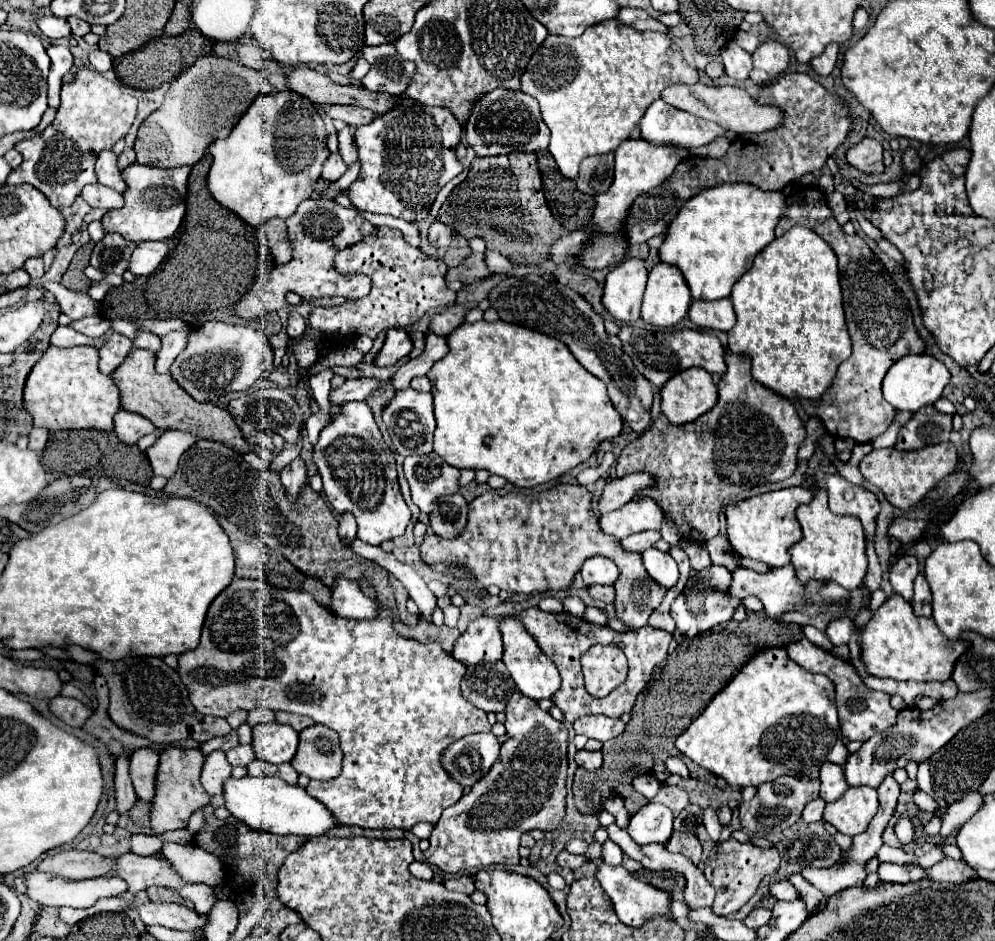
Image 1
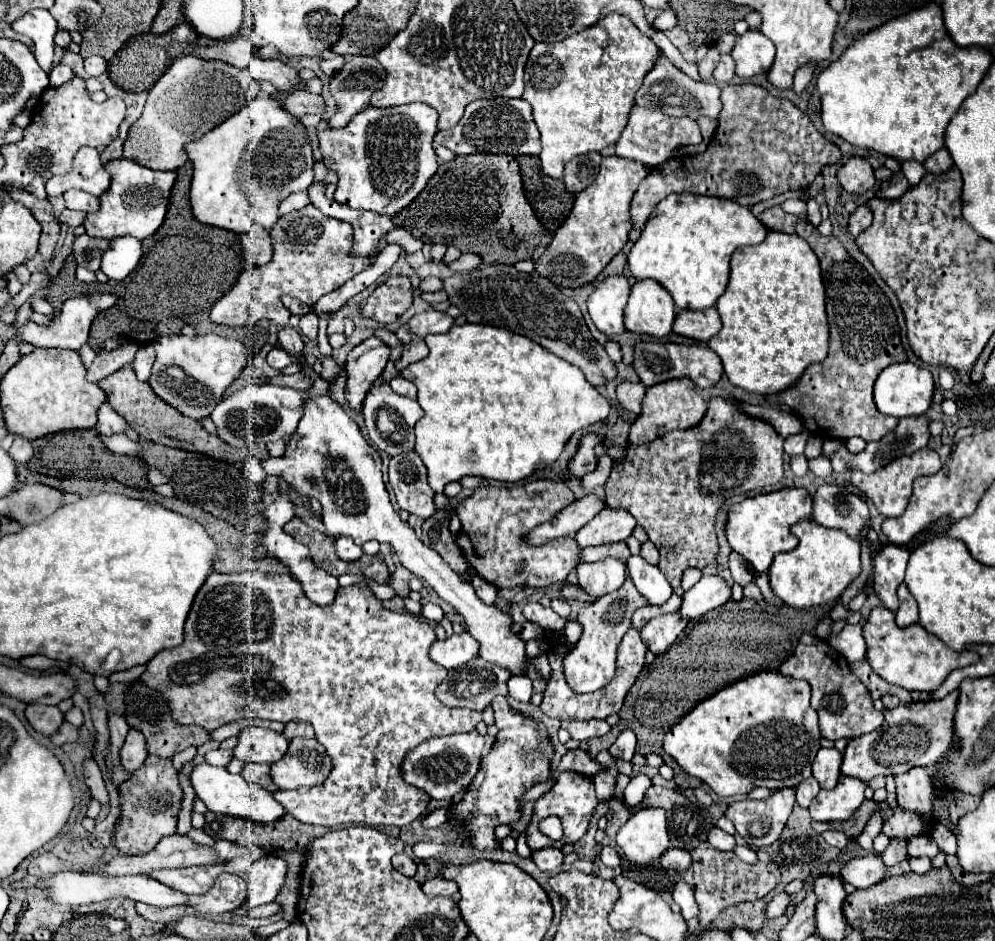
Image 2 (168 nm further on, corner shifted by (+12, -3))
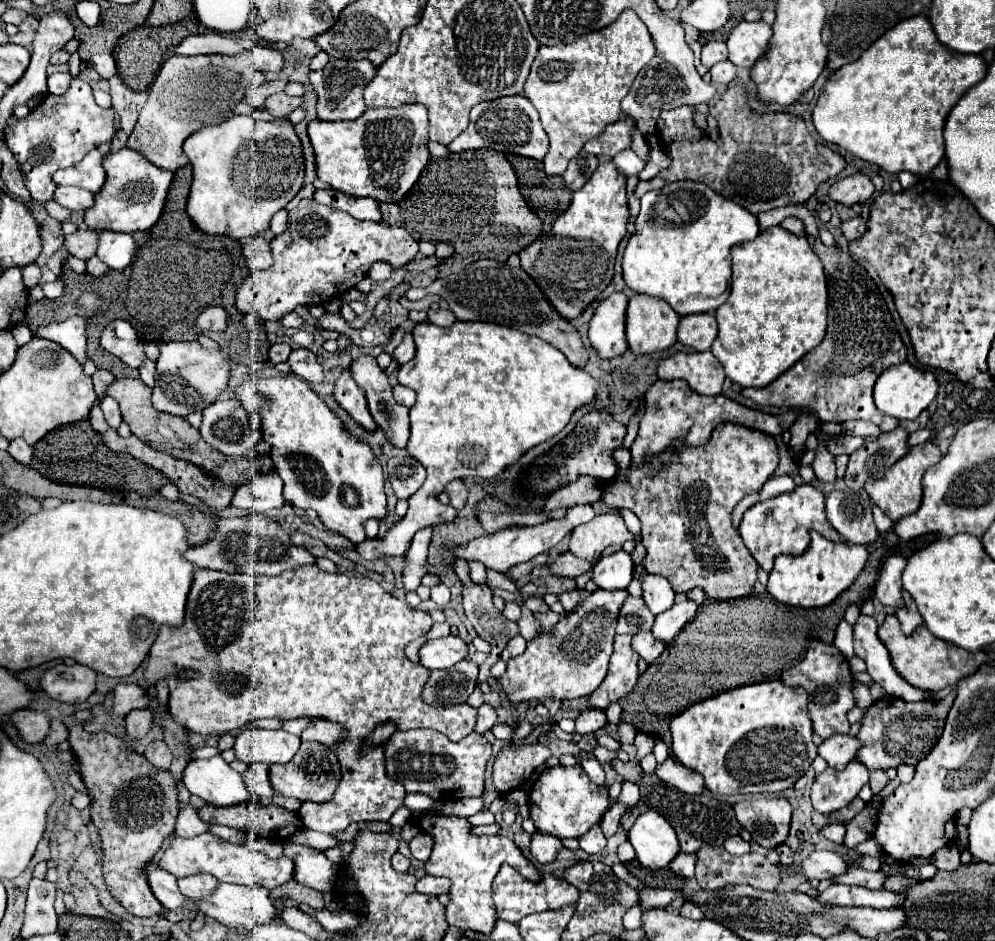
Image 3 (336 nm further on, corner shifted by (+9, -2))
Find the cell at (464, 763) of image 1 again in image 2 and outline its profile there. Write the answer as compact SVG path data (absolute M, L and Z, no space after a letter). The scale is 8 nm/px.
M477 731L449 735L449 737L433 737L415 747L415 751L407 753L403 761L405 781L427 791L431 799L451 801L461 789L465 789L473 781L479 769L481 751L483 751L483 735L479 735Z

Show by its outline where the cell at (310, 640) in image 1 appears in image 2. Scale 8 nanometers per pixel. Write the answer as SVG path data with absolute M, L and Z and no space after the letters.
M243 571L243 573L211 573L203 585L203 589L199 589L193 607L189 611L187 623L185 623L185 641L181 647L175 649L165 649L159 655L155 655L149 663L147 663L147 671L143 673L143 681L157 689L159 693L163 693L163 697L169 701L171 707L171 715L177 723L181 725L201 725L207 731L215 731L217 727L237 721L237 719L253 719L253 717L261 717L261 719L273 719L273 721L305 721L309 725L313 725L315 729L315 739L327 749L327 755L331 755L333 761L333 769L331 775L315 787L297 787L297 789L285 789L285 791L277 791L273 797L287 809L287 813L291 813L295 819L299 819L301 823L311 823L311 825L323 825L323 827L347 827L347 825L369 825L369 827L385 827L385 825L395 825L395 827L405 827L409 823L413 823L415 819L427 815L427 807L431 797L425 791L419 791L419 787L409 785L403 779L403 759L407 755L407 751L413 751L419 743L431 739L431 737L445 737L445 735L455 735L455 733L467 733L473 731L475 725L481 721L481 713L471 711L471 709L451 709L443 703L439 703L439 699L435 697L435 689L439 687L439 683L447 677L447 671L443 667L439 667L437 663L431 661L429 657L429 649L431 643L435 643L435 631L419 617L411 615L411 613L393 613L387 611L381 601L365 587L365 585L353 585L353 587L345 587L339 589L335 595L333 605L327 607L319 607L313 605L301 591L299 581L295 581L289 575L275 575L275 573L261 573L261 571Z

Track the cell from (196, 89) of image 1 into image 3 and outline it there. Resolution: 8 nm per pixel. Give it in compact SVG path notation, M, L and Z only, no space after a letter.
M244 54L168 58L148 90L148 102L128 138L128 148L138 150L158 168L176 172L188 164L188 158L182 152L184 140L200 128L220 124L230 118L232 108L244 98L248 86L250 78L244 76Z

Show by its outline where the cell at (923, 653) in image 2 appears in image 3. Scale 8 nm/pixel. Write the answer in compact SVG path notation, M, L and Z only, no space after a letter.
M886 616L884 624L878 630L878 636L882 638L886 648L890 650L894 668L900 672L902 678L906 678L916 688L922 688L922 690L928 690L928 692L938 692L938 690L952 686L952 684L960 682L962 678L976 672L976 666L972 664L970 652L966 652L966 650L962 650L954 644L948 646L948 642L930 634L930 630L926 630L926 626L920 626L918 630L914 630L912 636L904 636L902 630L900 630L898 618Z

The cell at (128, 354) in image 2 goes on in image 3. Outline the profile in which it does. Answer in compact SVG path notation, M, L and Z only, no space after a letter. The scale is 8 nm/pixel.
M98 370L98 372L92 376L92 382L94 382L94 390L96 390L98 400L102 400L102 398L106 396L106 388L114 382L114 376L112 376L108 370Z

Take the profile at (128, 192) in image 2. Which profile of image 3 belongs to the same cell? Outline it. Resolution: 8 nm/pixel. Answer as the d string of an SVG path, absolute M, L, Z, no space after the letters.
M128 146L118 152L108 152L102 164L106 170L106 182L102 190L96 194L94 206L84 212L86 226L92 230L114 232L136 232L154 226L162 214L174 174L154 166L152 162L148 162L146 156L142 156L136 150L130 150Z

